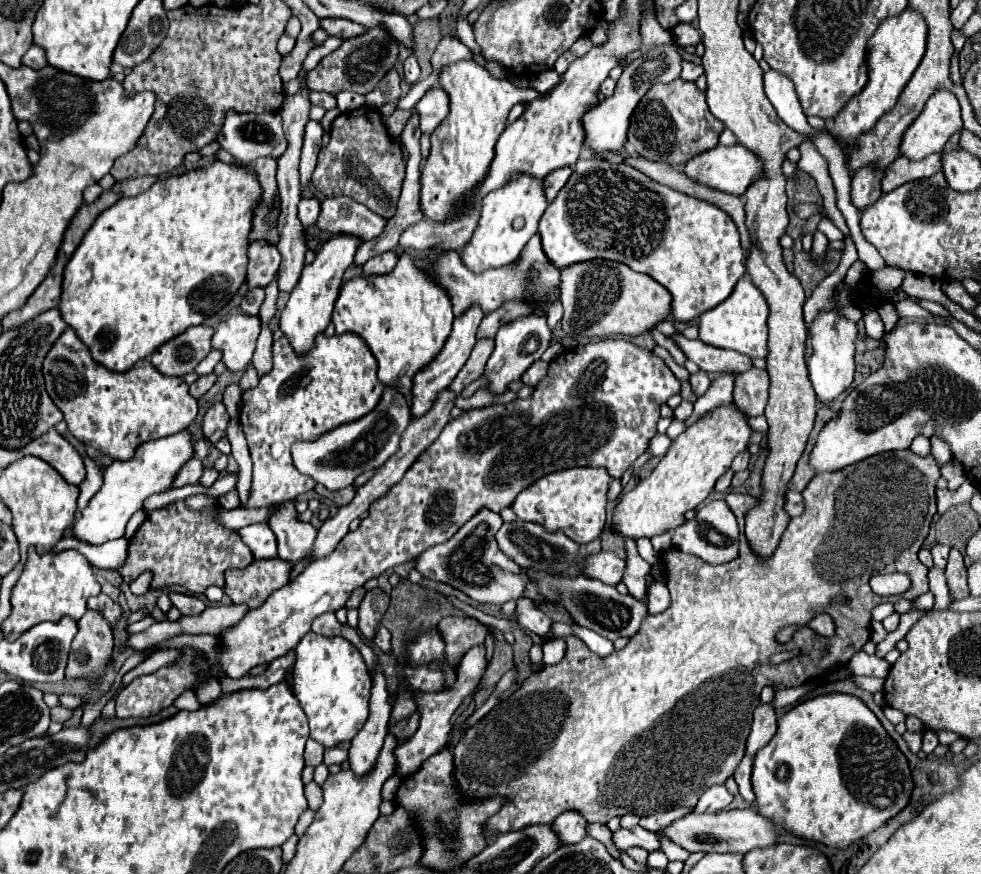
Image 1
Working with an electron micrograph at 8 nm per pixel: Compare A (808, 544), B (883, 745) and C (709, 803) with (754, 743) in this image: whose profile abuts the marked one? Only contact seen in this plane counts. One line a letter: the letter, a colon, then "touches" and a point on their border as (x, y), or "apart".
A: touches (750, 728)
B: touches (770, 740)
C: apart

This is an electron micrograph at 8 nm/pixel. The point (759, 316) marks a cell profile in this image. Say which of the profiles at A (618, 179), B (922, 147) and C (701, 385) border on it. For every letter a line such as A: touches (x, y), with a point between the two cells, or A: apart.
A: touches (720, 302)
B: apart
C: apart

